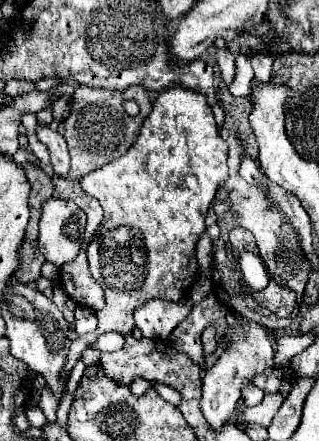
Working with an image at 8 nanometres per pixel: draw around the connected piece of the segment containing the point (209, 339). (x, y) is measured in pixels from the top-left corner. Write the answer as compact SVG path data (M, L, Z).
M207 326L205 334L203 334L203 350L205 350L205 354L215 352L217 346L219 346L219 342L217 342L217 336L215 336L215 326Z

